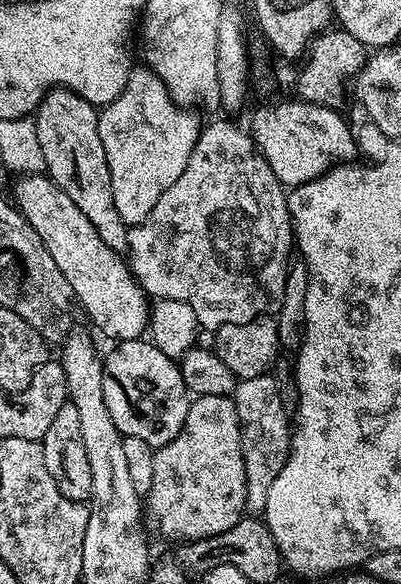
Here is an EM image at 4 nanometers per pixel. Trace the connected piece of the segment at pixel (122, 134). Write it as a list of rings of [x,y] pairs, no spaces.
[[[145,65],[135,66],[120,97],[116,97],[116,101],[106,104],[98,111],[100,142],[104,147],[104,157],[107,158],[108,173],[111,174],[112,201],[127,225],[142,223],[144,217],[152,213],[156,201],[160,201],[168,185],[172,185],[176,177],[184,173],[188,157],[192,157],[200,134],[198,119],[193,114],[193,110],[179,107],[174,102],[160,77]]]

